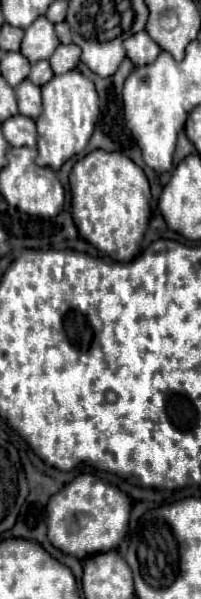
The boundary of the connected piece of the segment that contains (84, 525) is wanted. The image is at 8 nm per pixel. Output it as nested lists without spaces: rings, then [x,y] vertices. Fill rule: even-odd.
[[[80,474],[48,500],[48,540],[62,552],[86,558],[96,552],[108,552],[120,544],[128,530],[132,500],[116,486],[96,480],[92,474]]]

